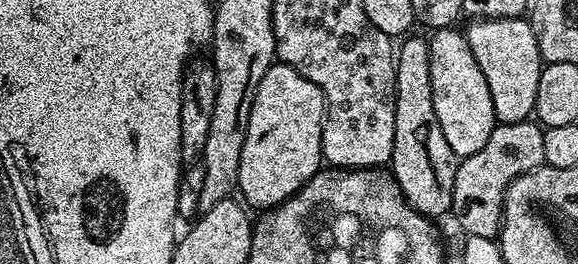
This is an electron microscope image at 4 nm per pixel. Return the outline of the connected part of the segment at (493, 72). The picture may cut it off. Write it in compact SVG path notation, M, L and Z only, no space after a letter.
M523 16L513 18L493 18L492 20L472 19L471 25L465 28L469 42L469 50L473 50L473 58L477 58L477 66L481 66L481 74L485 74L485 82L489 82L489 98L493 98L493 110L498 123L521 122L534 113L537 102L537 82L543 73L543 61L539 59L537 38L531 29L530 19Z

